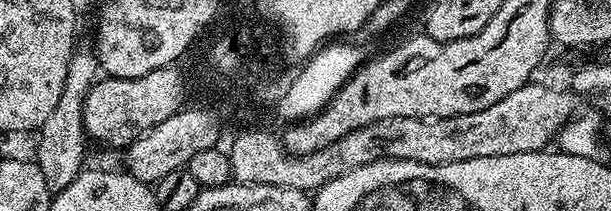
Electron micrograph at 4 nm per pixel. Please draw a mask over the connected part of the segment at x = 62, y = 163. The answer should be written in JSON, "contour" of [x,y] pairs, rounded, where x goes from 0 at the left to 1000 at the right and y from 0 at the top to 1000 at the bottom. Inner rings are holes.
{"contour":[[[128,227],[111,308],[110,384],[105,389],[103,445],[97,460],[88,531],[82,555],[77,555],[77,573],[64,611],[59,654],[57,763],[85,919],[93,919],[106,896],[137,796],[136,725],[142,659],[134,564],[136,479],[160,365],[162,303],[157,256],[151,237]]]}

